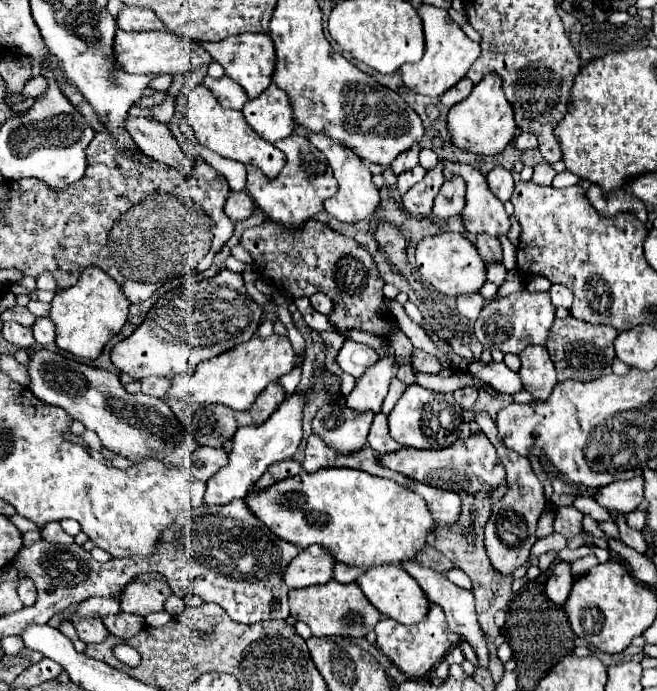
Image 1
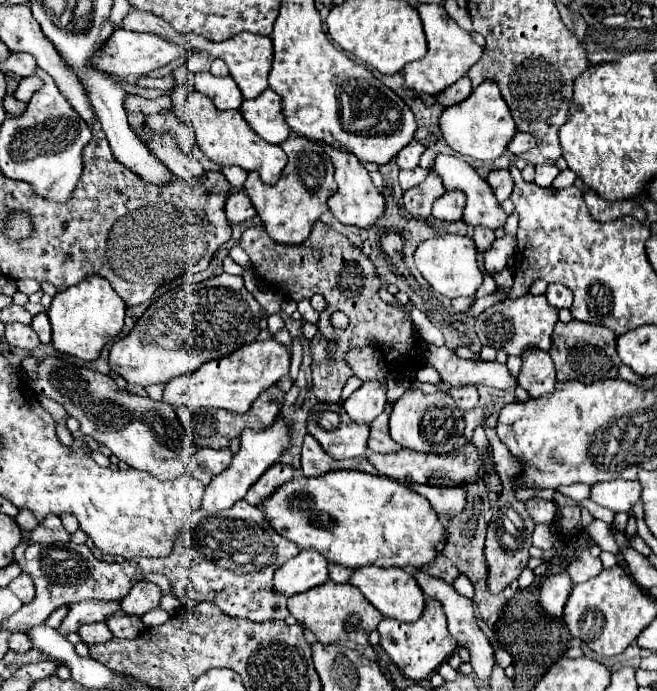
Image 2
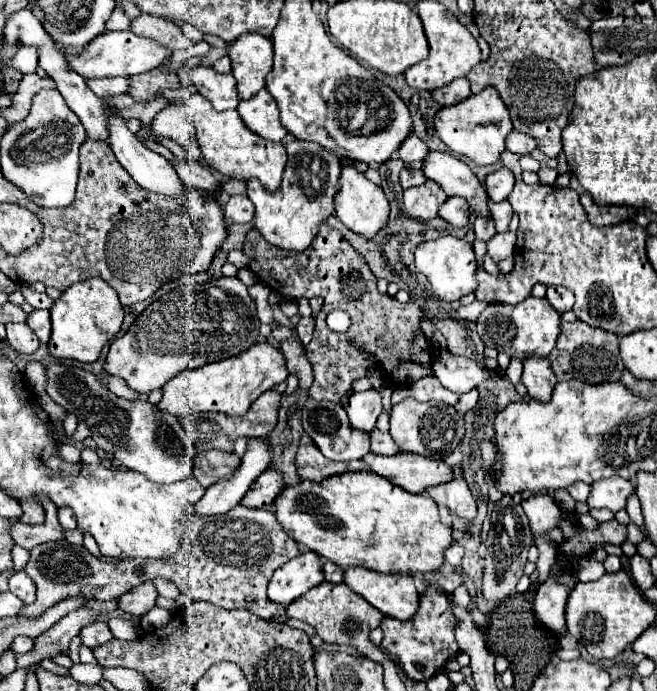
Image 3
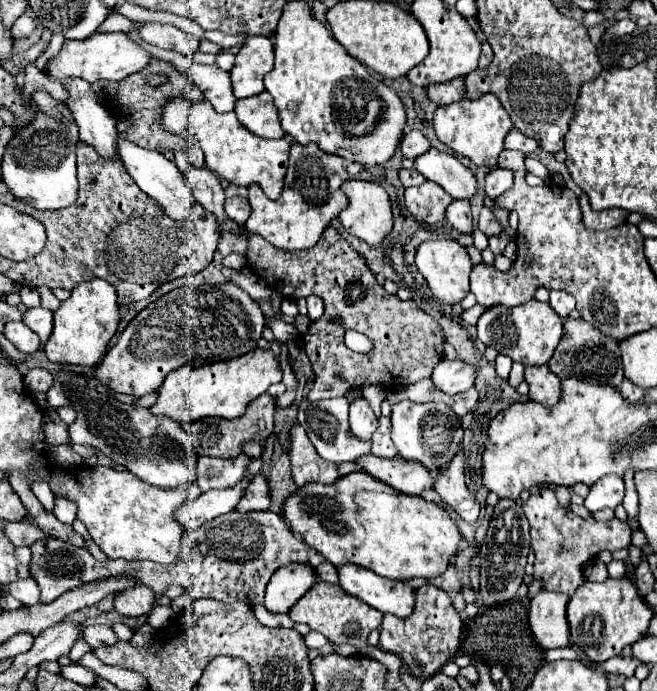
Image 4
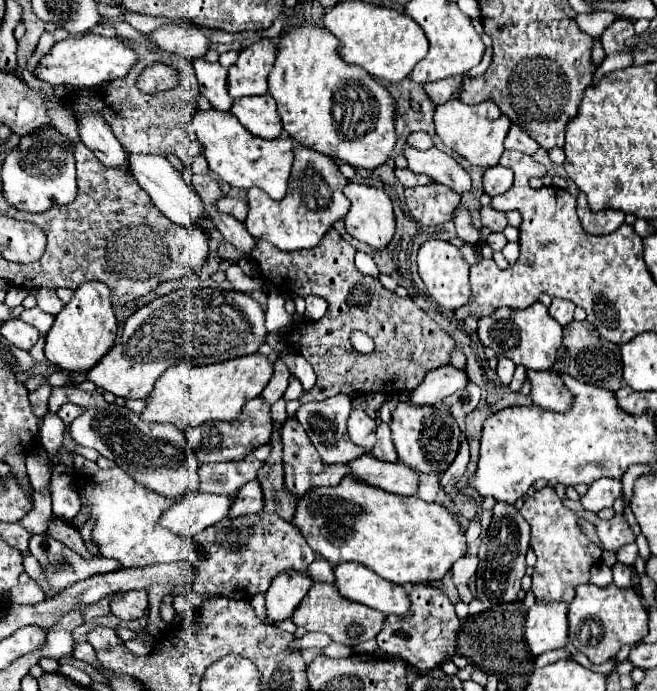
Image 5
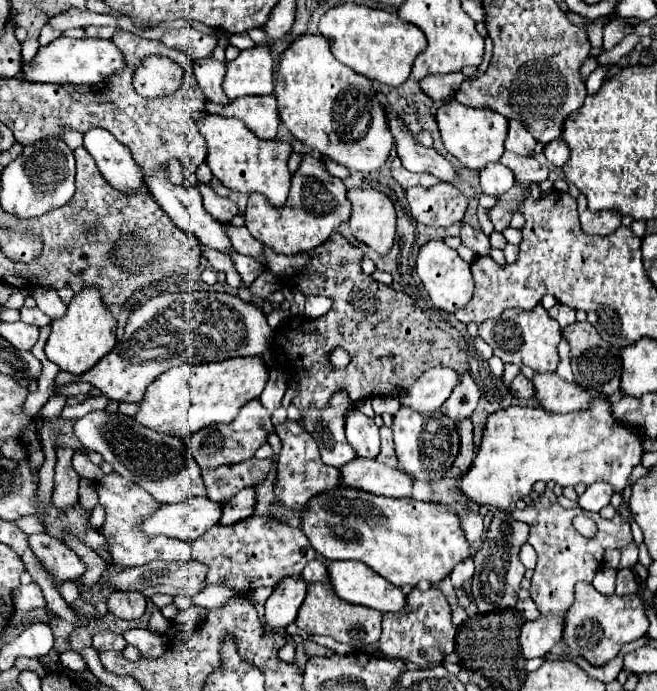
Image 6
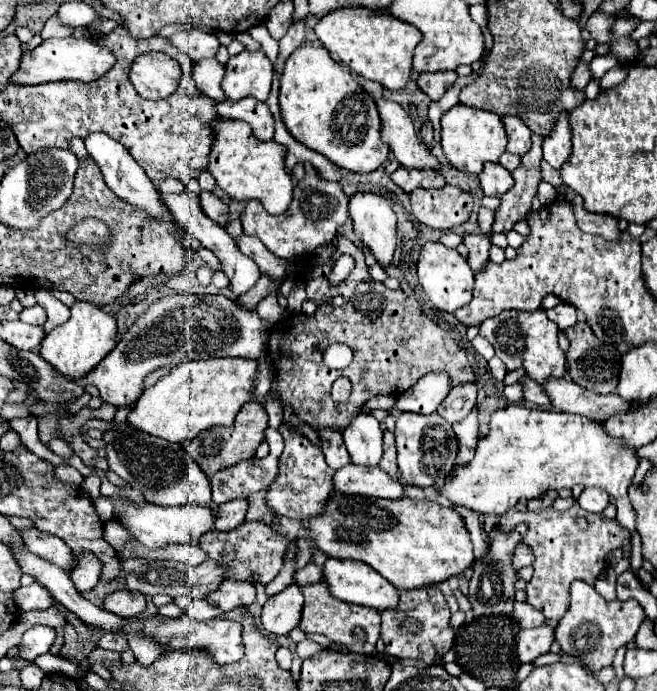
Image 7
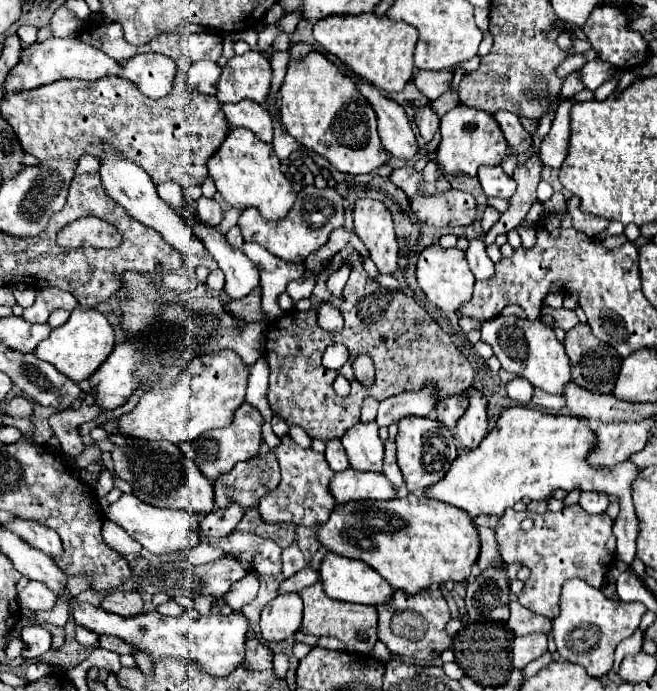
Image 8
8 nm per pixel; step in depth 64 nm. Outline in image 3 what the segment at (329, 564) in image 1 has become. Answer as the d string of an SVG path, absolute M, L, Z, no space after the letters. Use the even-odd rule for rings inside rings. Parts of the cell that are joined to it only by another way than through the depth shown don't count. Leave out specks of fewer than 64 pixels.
M304 552L278 568L268 584L268 598L288 606L292 600L324 582L322 562L316 552Z

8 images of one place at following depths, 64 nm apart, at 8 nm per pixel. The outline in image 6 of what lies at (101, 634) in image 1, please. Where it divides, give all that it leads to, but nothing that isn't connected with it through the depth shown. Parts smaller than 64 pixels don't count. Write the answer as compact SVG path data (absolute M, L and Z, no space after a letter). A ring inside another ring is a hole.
M100 630L92 636L92 646L102 652L102 650L124 650L126 640L122 638L122 634L116 634L112 630Z

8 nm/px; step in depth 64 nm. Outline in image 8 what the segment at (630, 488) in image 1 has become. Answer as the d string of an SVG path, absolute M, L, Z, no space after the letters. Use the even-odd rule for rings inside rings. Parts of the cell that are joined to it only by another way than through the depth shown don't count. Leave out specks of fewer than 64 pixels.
M582 492L578 504L588 514L602 514L608 508L610 500L608 500L608 494L604 494L604 492Z

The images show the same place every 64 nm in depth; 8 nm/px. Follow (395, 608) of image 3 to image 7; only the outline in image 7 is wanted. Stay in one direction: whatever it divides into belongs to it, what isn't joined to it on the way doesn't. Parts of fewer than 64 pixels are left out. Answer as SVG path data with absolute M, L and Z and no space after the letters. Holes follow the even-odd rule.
M328 558L326 564L324 564L324 578L328 582L330 592L338 600L358 604L358 606L376 608L376 610L386 610L386 608L396 608L398 606L398 588L394 588L388 580L384 580L368 564L362 564L362 562L356 562L356 560Z

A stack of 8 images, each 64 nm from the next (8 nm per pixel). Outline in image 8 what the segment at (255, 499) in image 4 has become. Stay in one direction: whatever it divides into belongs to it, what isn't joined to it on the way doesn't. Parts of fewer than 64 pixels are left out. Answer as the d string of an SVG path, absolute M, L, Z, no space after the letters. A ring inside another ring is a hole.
M228 504L224 510L214 510L210 516L204 516L200 522L202 536L228 536L236 524L242 520L244 510L238 504Z

